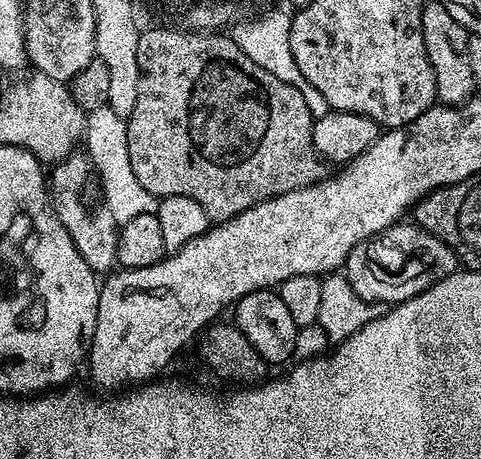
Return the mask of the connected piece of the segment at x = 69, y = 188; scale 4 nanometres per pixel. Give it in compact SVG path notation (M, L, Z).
M77 150L51 165L50 175L47 177L48 191L52 193L52 204L56 207L62 226L66 226L74 246L78 246L78 254L86 258L86 266L90 266L90 270L97 274L108 274L117 267L118 225L106 207L100 206L97 212L91 212L84 205L84 191L88 188L91 176L94 176L92 161L83 151Z

